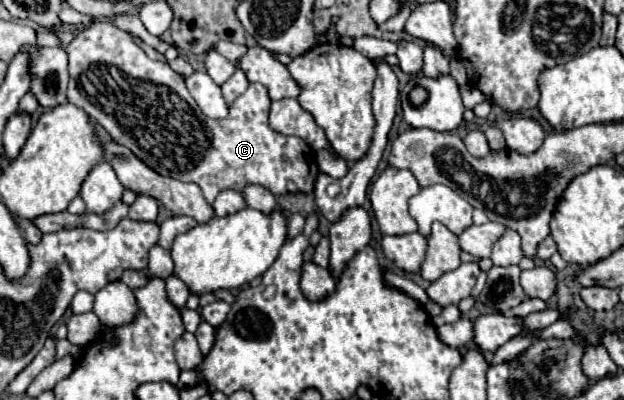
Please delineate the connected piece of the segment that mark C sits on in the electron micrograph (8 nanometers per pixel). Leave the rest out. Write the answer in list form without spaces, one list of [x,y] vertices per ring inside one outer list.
[[[97,21],[89,29],[77,31],[65,51],[69,55],[71,75],[67,91],[69,103],[81,107],[111,135],[115,143],[127,147],[137,159],[159,175],[197,183],[209,203],[213,203],[221,191],[243,191],[247,185],[261,185],[273,195],[313,195],[313,183],[319,175],[315,151],[303,139],[281,135],[269,127],[267,119],[271,99],[261,83],[249,83],[249,89],[237,97],[237,101],[233,101],[229,115],[217,121],[201,113],[179,73],[175,73],[163,61],[149,59],[133,41],[131,33],[117,29],[111,21]]]

